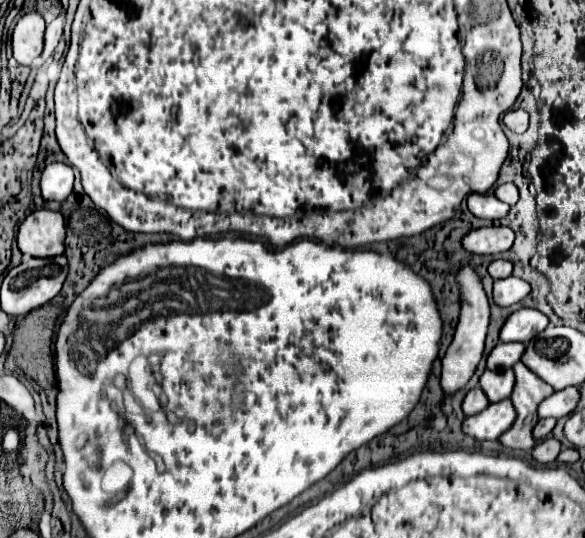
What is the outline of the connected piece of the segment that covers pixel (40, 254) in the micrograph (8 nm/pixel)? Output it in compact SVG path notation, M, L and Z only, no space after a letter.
M36 210L20 224L18 248L34 258L54 258L64 254L66 224L60 212Z

